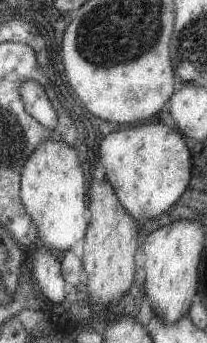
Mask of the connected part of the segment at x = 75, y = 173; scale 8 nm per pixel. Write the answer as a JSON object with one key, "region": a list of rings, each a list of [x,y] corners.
{"region":[[[45,139],[37,143],[21,167],[19,198],[36,226],[37,239],[40,244],[44,244],[54,253],[61,255],[72,248],[76,241],[82,241],[91,216],[88,207],[84,206],[84,195],[86,195],[86,181],[84,181],[80,161],[74,148],[55,139]]]}

